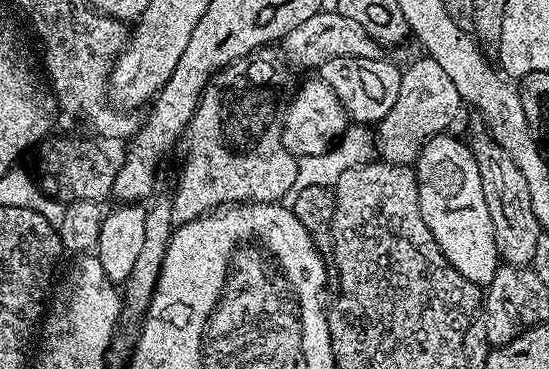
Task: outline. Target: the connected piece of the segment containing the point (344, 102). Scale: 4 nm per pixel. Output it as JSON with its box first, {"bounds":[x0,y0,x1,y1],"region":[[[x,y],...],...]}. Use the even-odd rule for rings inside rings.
{"bounds":[320,57,403,125],"region":[[[336,57],[335,60],[325,61],[320,68],[320,78],[323,79],[336,93],[342,108],[355,124],[377,125],[384,117],[388,117],[388,109],[396,105],[396,97],[400,93],[400,81],[403,68],[389,63],[386,57],[379,59],[353,59],[352,57]]]}

